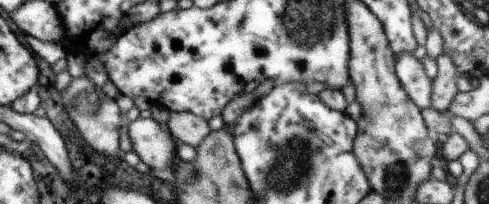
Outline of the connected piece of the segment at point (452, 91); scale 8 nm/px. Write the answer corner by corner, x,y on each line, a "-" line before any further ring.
441,53
436,59
438,65
437,77
433,80
433,95
431,106
441,114
445,114
458,94
457,80
459,73
453,59
447,53

